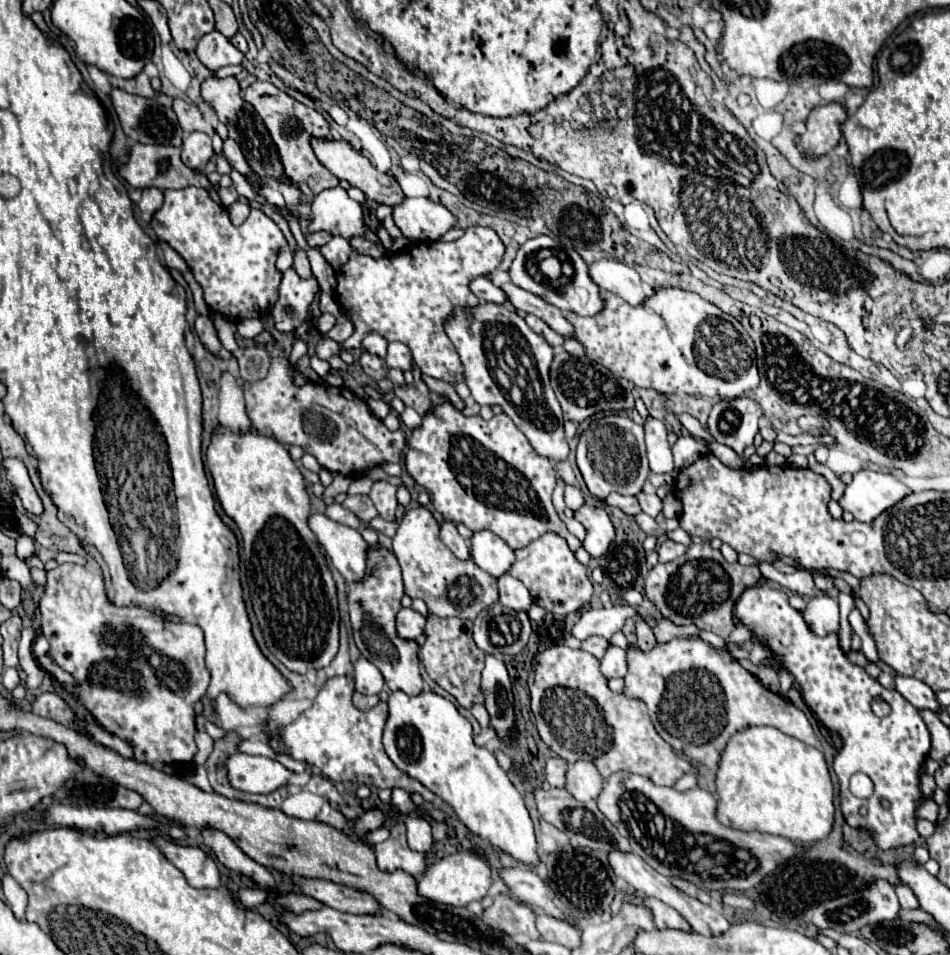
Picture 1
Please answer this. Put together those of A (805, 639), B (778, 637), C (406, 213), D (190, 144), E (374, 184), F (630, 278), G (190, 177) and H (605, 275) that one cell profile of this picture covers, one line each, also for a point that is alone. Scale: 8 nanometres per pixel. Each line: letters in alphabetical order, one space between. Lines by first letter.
A B
C
D
E
F H
G

